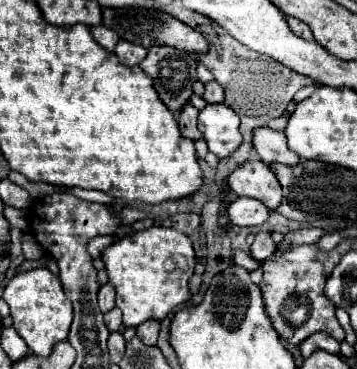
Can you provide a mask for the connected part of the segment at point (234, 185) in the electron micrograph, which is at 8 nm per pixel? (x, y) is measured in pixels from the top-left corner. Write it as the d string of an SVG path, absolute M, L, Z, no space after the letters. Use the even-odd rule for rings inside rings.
M254 160L244 162L228 176L230 188L238 196L248 196L260 200L268 210L274 210L282 202L282 188L274 176L274 172L268 168L268 164Z

